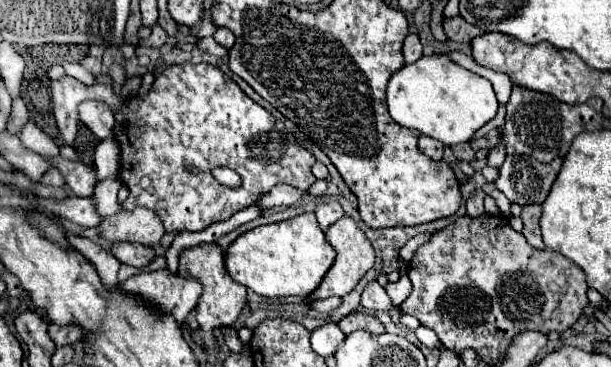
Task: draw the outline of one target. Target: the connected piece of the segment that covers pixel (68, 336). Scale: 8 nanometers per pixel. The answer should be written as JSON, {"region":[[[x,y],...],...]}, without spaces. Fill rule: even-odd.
{"region":[[[49,325],[47,329],[49,337],[55,341],[55,345],[75,345],[81,337],[79,327],[59,327],[59,325]]]}

